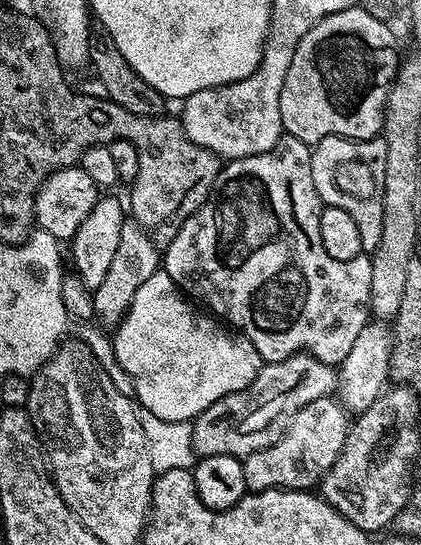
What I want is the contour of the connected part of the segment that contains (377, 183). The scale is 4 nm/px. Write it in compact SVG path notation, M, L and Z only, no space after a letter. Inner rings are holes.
M384 137L376 138L325 138L312 147L311 180L315 184L315 192L319 192L325 206L343 208L355 225L359 228L359 244L366 255L377 253L383 240L383 192L385 191L385 169L387 168L387 144Z

